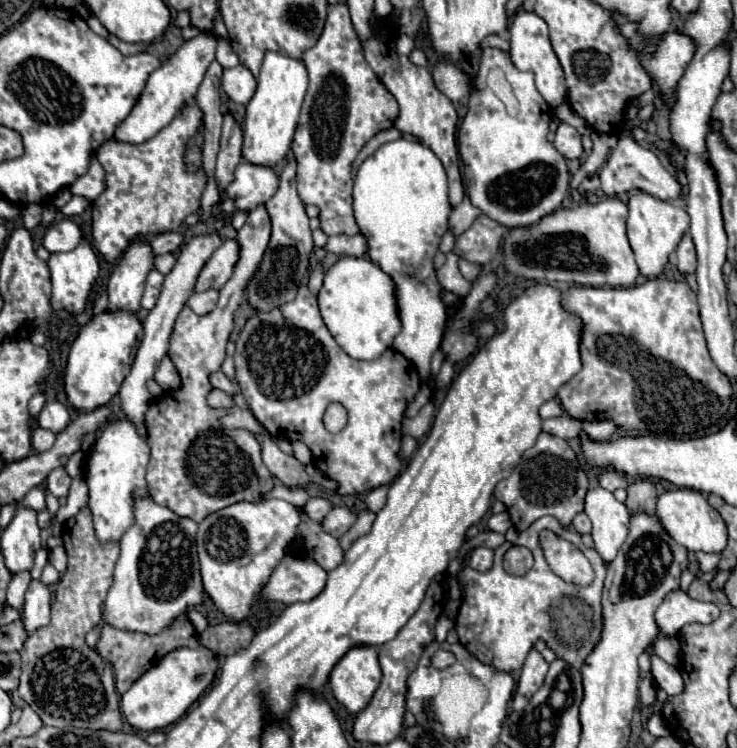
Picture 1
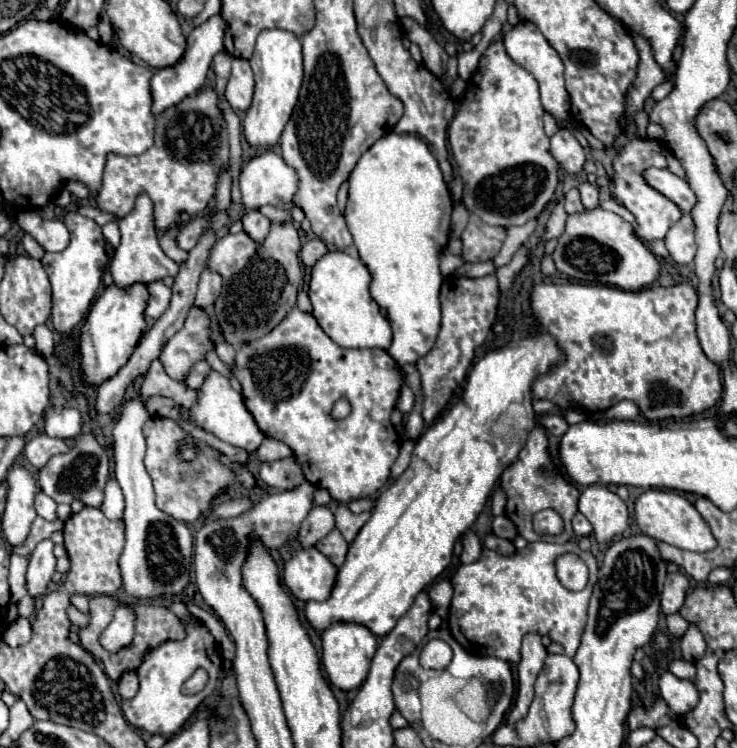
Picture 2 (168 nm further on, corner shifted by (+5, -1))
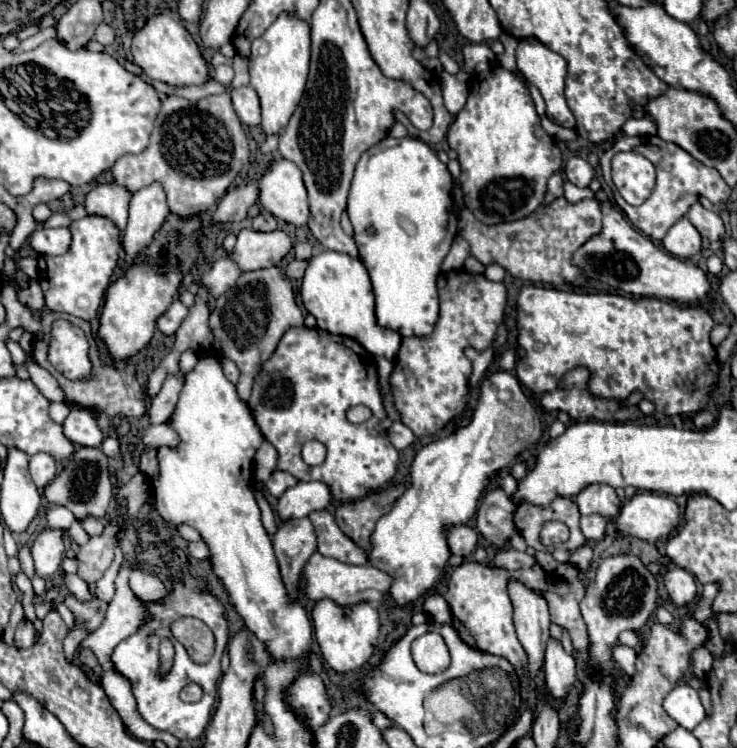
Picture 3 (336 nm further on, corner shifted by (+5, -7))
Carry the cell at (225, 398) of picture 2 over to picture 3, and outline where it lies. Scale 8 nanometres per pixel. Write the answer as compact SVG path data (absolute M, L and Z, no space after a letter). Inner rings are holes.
M216 352L200 354L196 368L184 380L180 400L176 404L174 414L168 420L168 426L172 426L178 432L180 444L176 448L158 448L160 474L158 474L158 478L150 480L152 494L156 500L154 506L166 522L170 522L170 524L186 522L202 534L202 538L208 544L210 554L212 554L212 570L218 574L220 582L228 590L230 602L234 604L236 612L244 618L248 630L252 630L260 638L260 642L264 642L264 646L268 646L270 662L298 660L304 664L298 670L292 684L288 686L284 700L294 714L300 714L304 718L308 730L316 732L320 726L324 726L324 722L328 722L332 704L328 700L326 686L324 686L320 674L316 674L308 666L310 646L312 646L312 624L308 620L306 610L298 602L290 600L290 596L288 596L288 590L280 578L278 560L276 560L274 550L272 550L272 540L270 540L266 528L262 526L260 508L258 508L254 494L252 494L252 458L254 458L256 450L260 448L260 444L264 442L264 436L260 434L246 402L242 402L238 398L236 388L222 374L220 356Z

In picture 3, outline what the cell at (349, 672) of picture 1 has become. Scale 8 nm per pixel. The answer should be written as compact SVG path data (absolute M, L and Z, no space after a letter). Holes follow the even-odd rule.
M322 600L316 604L312 612L312 620L314 620L314 634L320 644L322 656L326 664L334 668L338 674L358 672L374 654L380 620L378 620L378 612L366 602L342 608L342 606L336 606L332 600Z

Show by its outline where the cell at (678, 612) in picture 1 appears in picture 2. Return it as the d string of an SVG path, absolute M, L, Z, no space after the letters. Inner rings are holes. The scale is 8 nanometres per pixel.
M674 572L666 576L666 584L662 590L662 612L674 614L682 608L686 592L690 590L690 580L682 572Z

